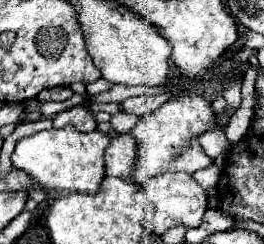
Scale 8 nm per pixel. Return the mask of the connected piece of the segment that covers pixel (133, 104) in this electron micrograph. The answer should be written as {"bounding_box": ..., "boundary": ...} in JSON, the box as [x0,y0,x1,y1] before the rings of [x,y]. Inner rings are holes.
{"bounding_box":[120,94,170,116],"boundary":[[[160,94],[160,96],[136,96],[136,98],[126,98],[124,102],[120,102],[122,112],[126,114],[136,114],[136,116],[146,116],[152,114],[156,108],[160,108],[170,96],[168,94]]]}

